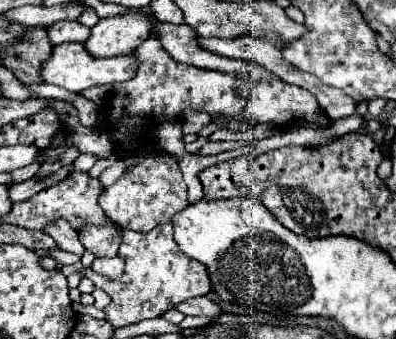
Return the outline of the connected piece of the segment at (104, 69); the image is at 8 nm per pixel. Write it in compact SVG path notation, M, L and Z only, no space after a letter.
M70 42L70 44L60 44L52 48L52 56L48 62L44 62L40 76L48 84L56 84L72 92L82 92L92 86L104 86L104 84L130 80L136 76L136 70L138 70L138 62L134 54L124 54L124 56L114 56L114 58L96 58L84 48L84 44Z

